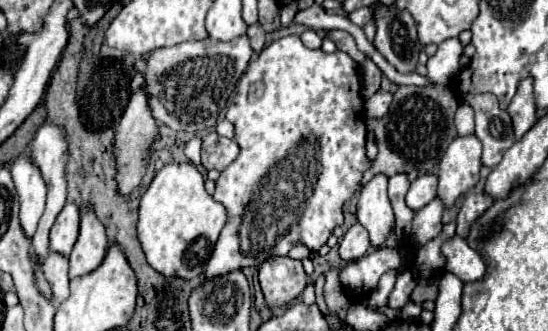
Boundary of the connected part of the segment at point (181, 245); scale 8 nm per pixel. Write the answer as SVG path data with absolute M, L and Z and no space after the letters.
M194 164L164 166L140 200L138 210L138 240L148 264L168 276L196 278L214 250L218 234L226 224L226 208L204 190L204 178Z

